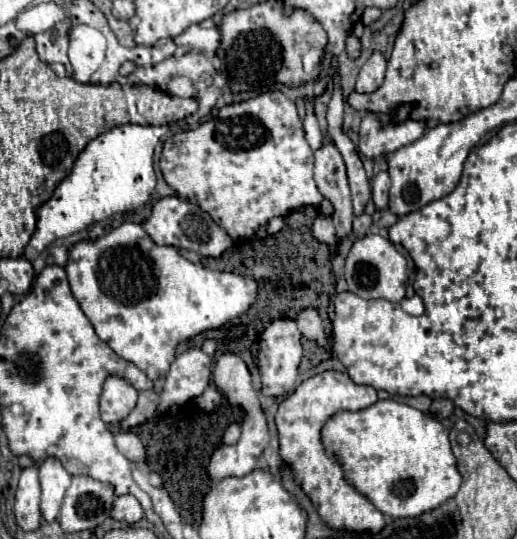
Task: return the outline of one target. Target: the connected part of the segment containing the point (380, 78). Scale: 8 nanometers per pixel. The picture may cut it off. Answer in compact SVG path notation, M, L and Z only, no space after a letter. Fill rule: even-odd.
M374 52L358 74L356 92L370 94L370 92L378 90L380 84L384 82L384 72L386 72L386 58L380 52Z

